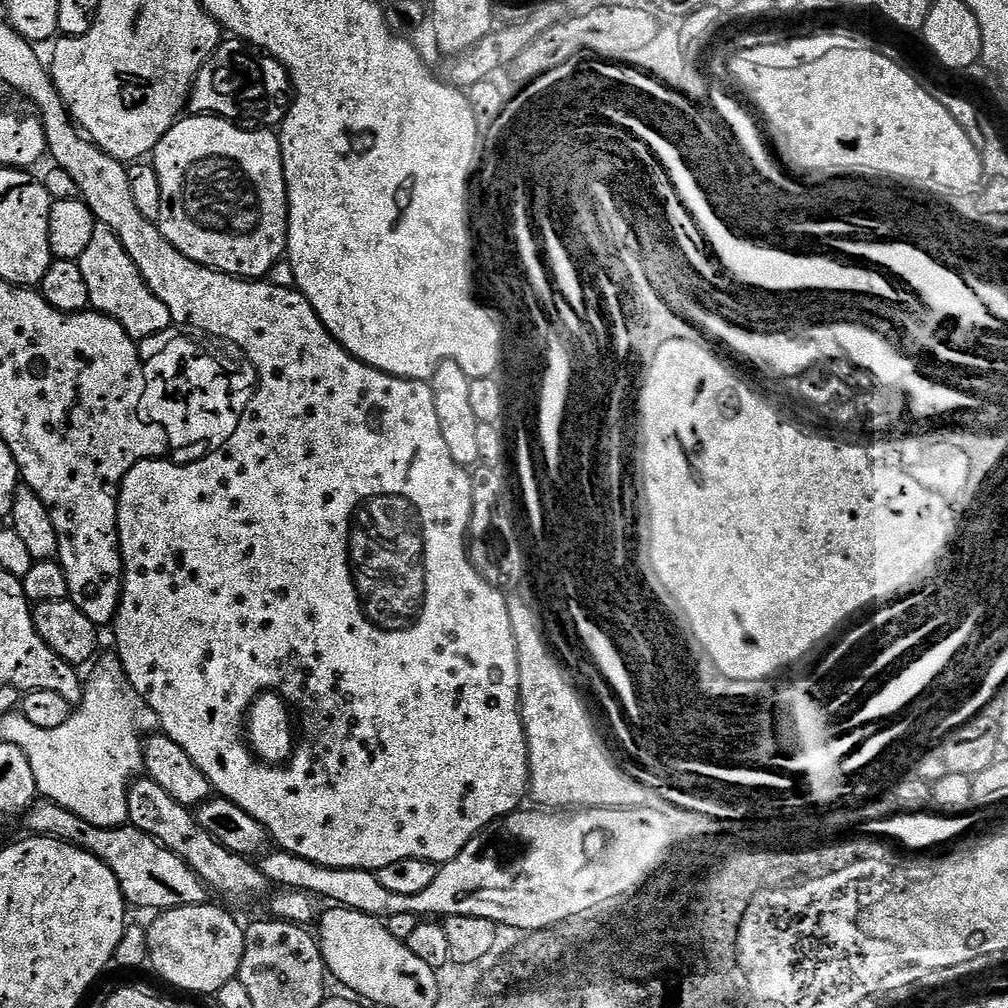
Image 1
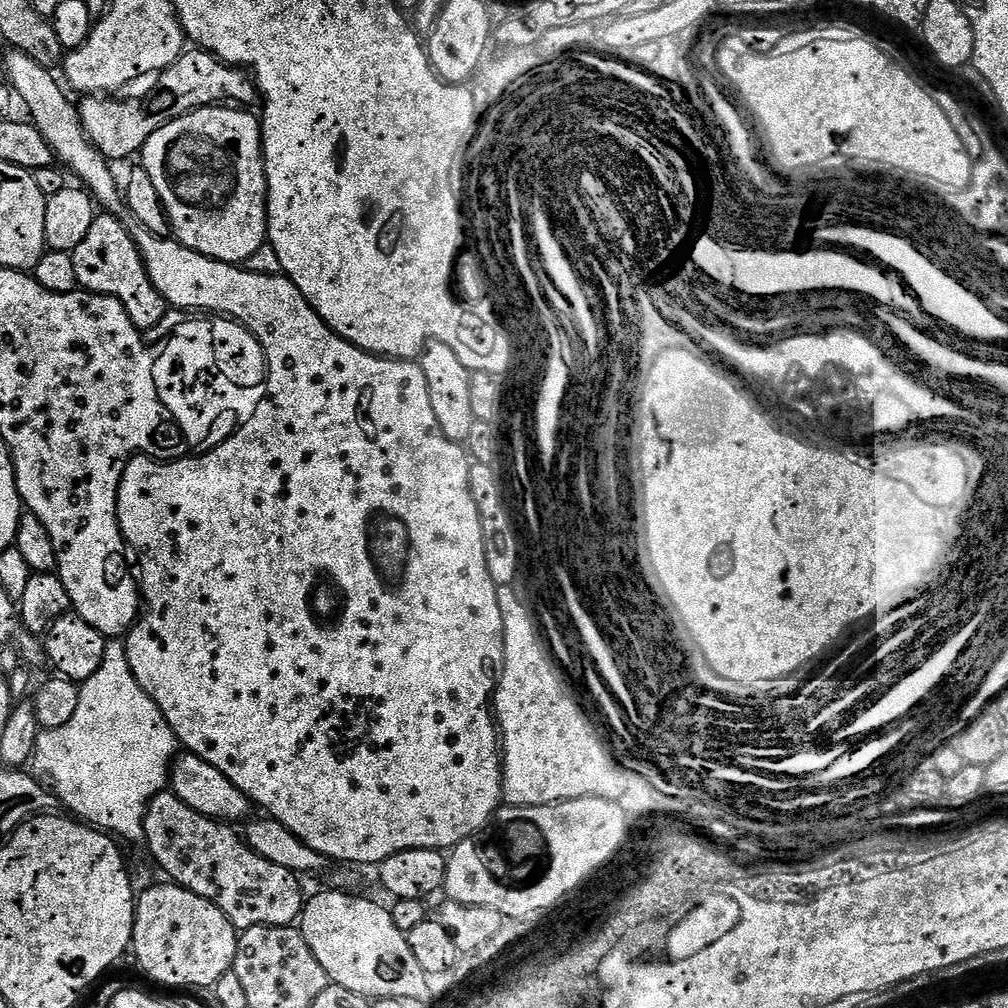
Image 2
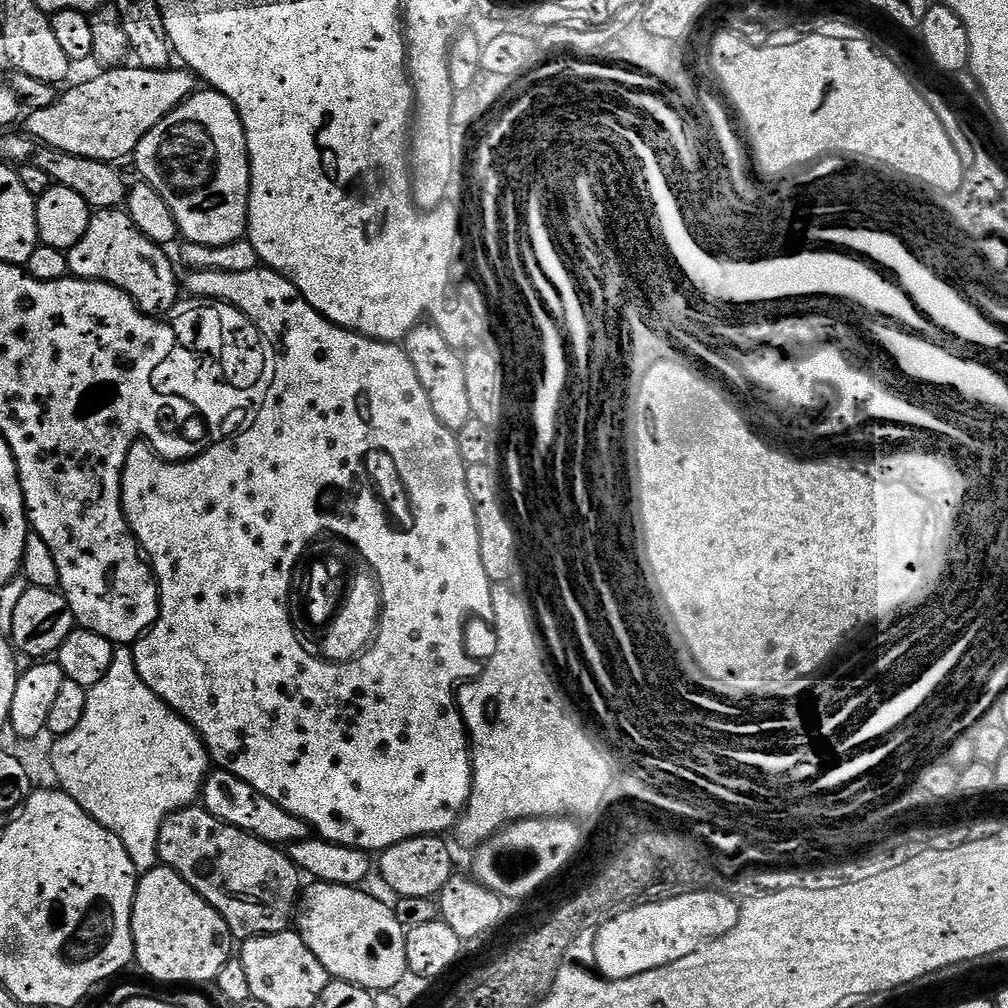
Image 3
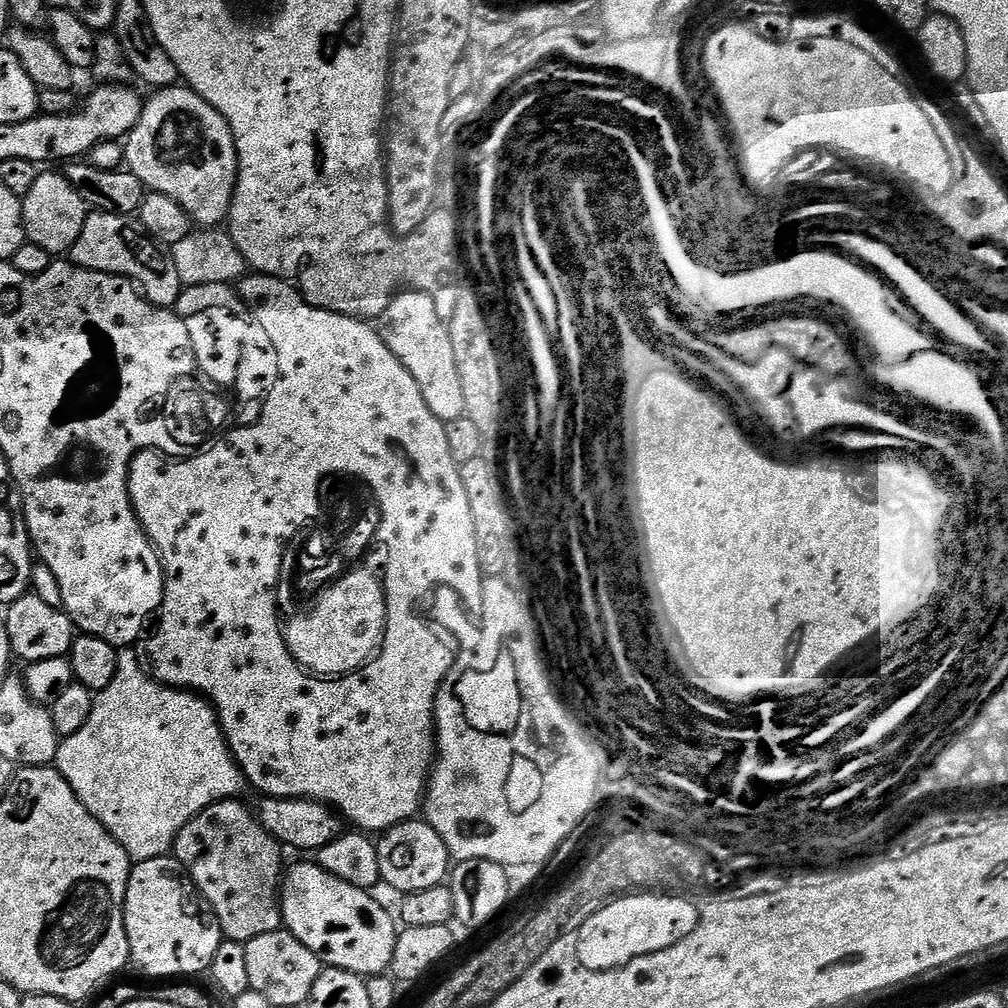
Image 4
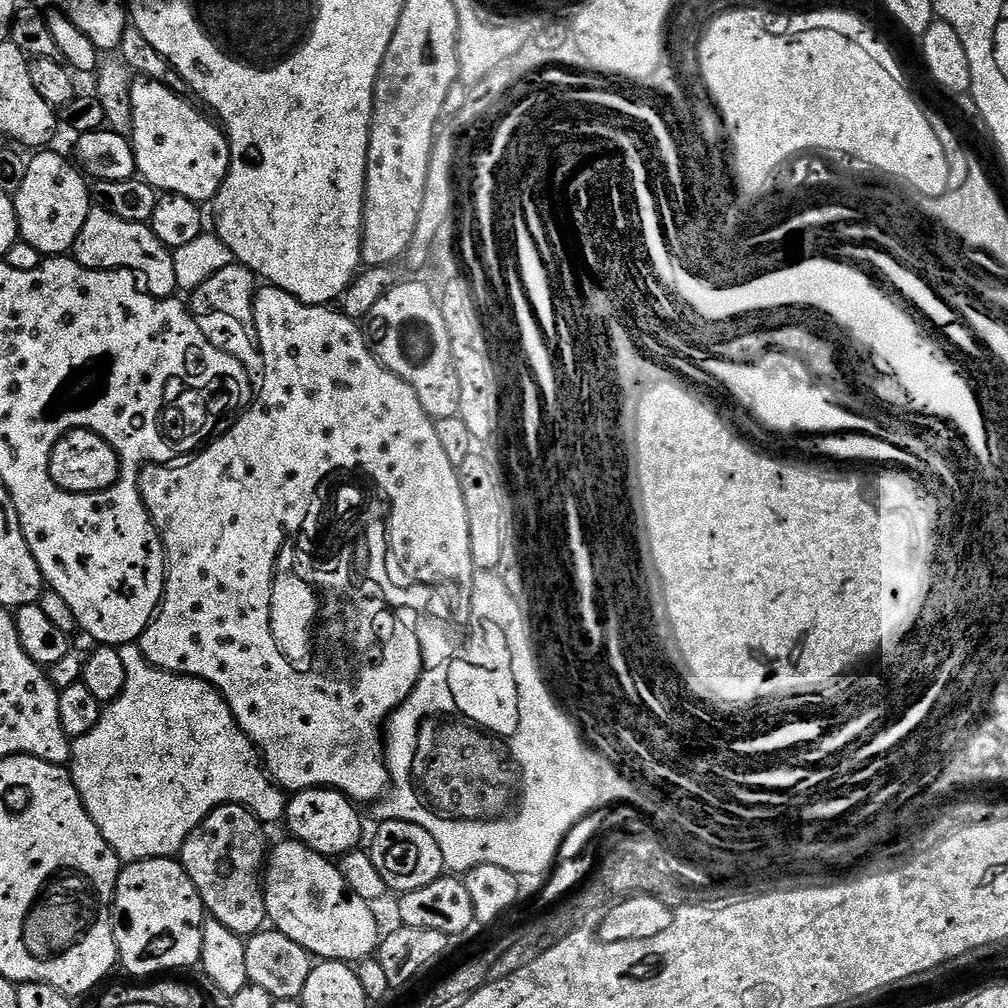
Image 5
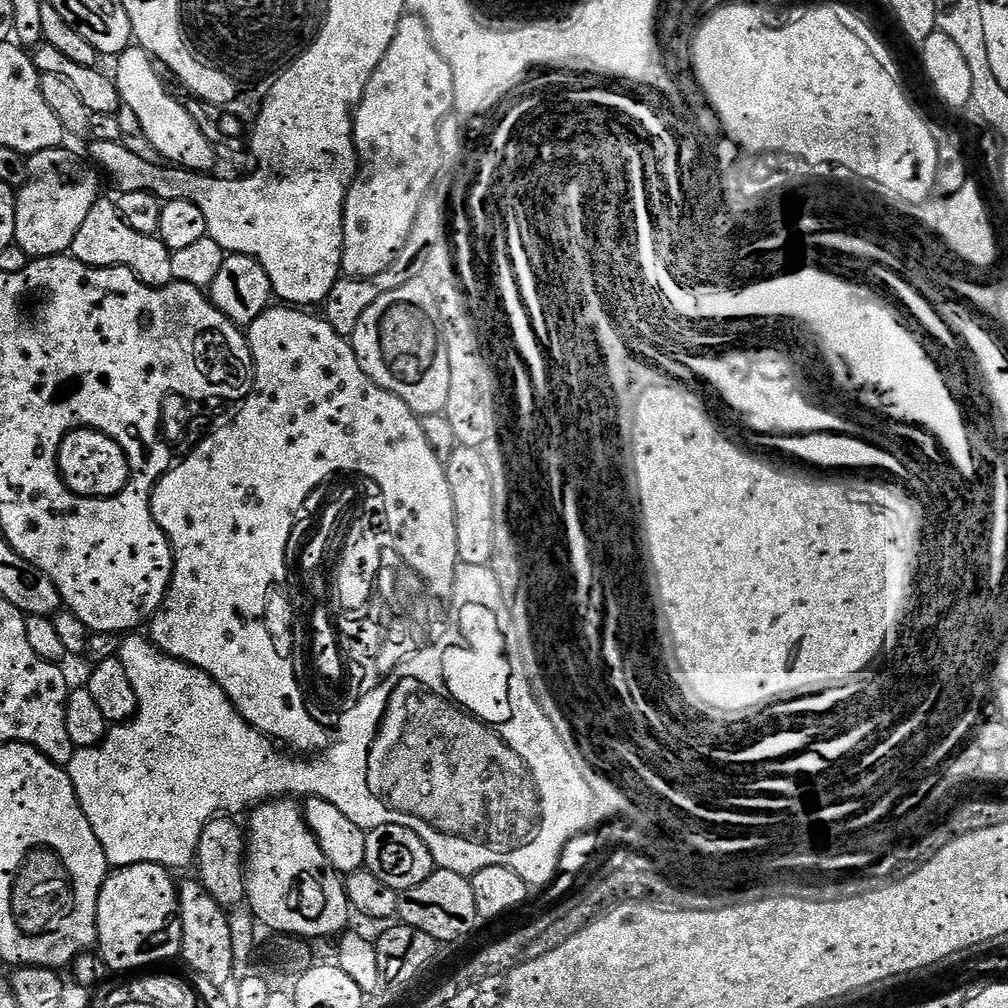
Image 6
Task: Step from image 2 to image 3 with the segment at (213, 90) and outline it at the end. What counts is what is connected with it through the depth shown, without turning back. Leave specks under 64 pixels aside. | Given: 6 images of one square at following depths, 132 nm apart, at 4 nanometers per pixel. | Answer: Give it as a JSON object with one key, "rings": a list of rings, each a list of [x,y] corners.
{"rings":[[[125,66],[97,73],[97,76],[74,85],[69,92],[61,91],[54,106],[28,112],[28,135],[66,154],[121,162],[135,153],[138,142],[142,142],[142,138],[146,138],[146,134],[150,134],[166,114],[175,110],[198,88],[197,77],[180,66],[162,70]]]}

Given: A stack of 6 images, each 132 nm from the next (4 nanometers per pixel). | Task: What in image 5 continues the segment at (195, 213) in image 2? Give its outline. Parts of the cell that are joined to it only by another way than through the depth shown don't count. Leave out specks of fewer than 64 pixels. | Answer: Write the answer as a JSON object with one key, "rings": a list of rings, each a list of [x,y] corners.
{"rings":[[[133,79],[130,139],[136,170],[139,179],[145,180],[157,193],[212,202],[232,166],[232,151],[227,135],[188,103],[192,102],[158,82]]]}

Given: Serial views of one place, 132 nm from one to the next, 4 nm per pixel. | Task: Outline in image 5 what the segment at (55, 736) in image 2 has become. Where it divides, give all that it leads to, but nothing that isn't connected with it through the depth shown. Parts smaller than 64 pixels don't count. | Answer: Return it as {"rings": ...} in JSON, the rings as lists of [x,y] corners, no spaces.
{"rings":[[[139,643],[121,644],[118,648],[122,658],[122,666],[126,666],[126,686],[122,694],[111,704],[101,711],[98,718],[98,726],[90,730],[90,734],[82,734],[82,738],[71,741],[72,759],[70,761],[70,771],[72,781],[90,814],[94,818],[94,826],[106,838],[106,842],[113,848],[121,861],[131,862],[133,860],[153,860],[163,856],[172,858],[179,853],[180,848],[186,842],[188,835],[201,824],[202,821],[211,814],[218,806],[223,804],[240,804],[243,808],[248,808],[256,813],[260,823],[271,826],[285,819],[288,811],[289,797],[285,789],[281,788],[271,776],[268,775],[262,757],[252,740],[240,729],[240,723],[234,718],[228,703],[224,701],[224,696],[213,684],[208,684],[205,680],[199,680],[197,676],[180,676],[176,672],[167,672],[161,668],[155,668],[142,654]]]}

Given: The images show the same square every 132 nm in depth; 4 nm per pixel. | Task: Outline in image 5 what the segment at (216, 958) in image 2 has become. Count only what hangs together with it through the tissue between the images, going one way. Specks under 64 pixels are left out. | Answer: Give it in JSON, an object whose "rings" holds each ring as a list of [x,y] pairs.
{"rings":[[[163,856],[153,860],[133,860],[125,863],[120,870],[120,877],[116,883],[116,893],[112,899],[112,925],[114,926],[114,942],[116,943],[116,954],[119,967],[125,968],[132,978],[152,978],[157,974],[172,974],[175,968],[196,968],[200,963],[202,954],[202,926],[206,919],[206,909],[194,882],[190,882],[190,874],[180,865],[179,859]]]}

